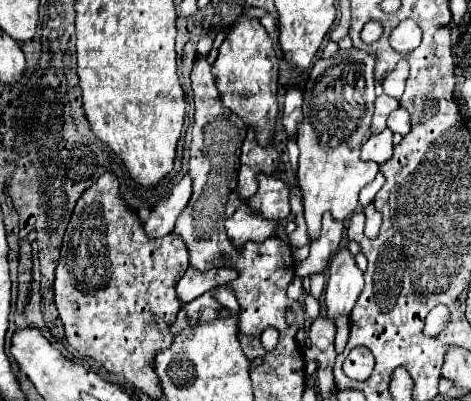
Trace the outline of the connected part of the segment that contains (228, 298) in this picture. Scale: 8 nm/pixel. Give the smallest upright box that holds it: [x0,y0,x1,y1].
[218,287,238,313]

